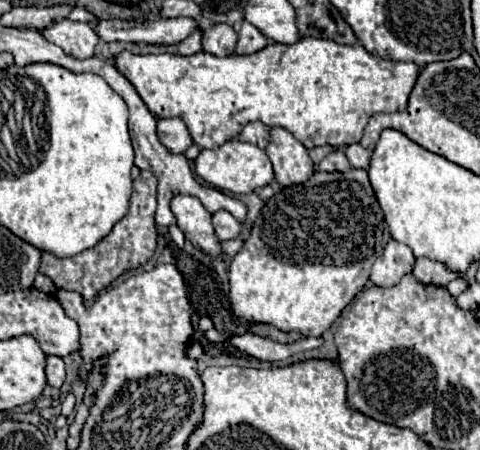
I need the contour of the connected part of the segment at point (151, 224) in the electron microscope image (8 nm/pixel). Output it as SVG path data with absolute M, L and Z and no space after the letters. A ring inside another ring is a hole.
M143 170L133 180L133 196L127 216L115 224L115 228L93 248L71 256L55 258L49 252L43 252L41 274L49 276L59 290L75 290L85 300L93 300L103 288L107 288L115 278L131 268L139 268L151 260L157 248L157 228L155 228L155 206L157 206L157 178Z

